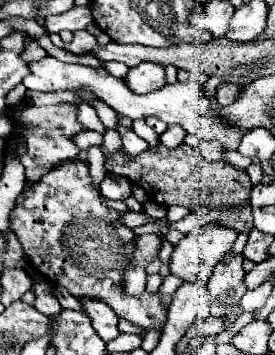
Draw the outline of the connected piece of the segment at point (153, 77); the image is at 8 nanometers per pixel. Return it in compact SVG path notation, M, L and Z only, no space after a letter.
M144 62L140 66L130 68L124 82L136 94L160 90L160 86L166 86L166 68L156 66L156 62L148 62L148 64Z

